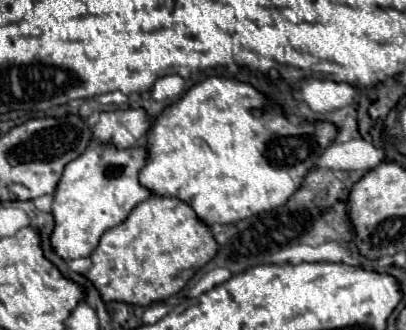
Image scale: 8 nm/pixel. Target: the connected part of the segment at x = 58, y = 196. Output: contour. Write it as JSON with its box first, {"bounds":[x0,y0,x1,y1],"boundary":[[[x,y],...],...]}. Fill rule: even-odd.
{"bounds":[49,145,151,261],"boundary":[[[89,145],[85,153],[69,161],[53,193],[53,233],[49,237],[51,249],[65,261],[87,257],[107,229],[125,221],[125,217],[151,193],[137,181],[137,173],[145,165],[145,149],[113,149],[113,145]]]}

